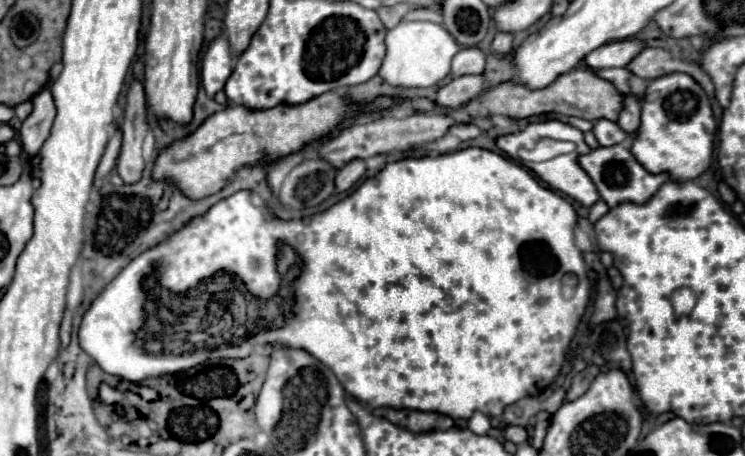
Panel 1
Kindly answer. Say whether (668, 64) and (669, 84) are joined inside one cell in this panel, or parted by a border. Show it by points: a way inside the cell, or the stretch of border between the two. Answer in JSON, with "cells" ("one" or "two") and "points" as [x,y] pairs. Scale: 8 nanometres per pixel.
{"cells":"two","points":[[648,81],[669,75],[670,73],[684,72],[691,75],[704,88],[704,91],[713,102]]}

